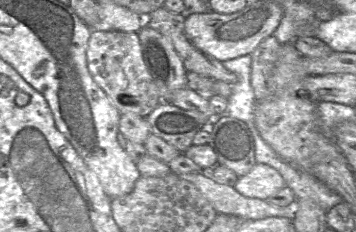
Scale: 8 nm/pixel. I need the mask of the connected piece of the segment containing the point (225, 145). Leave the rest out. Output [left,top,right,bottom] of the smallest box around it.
[207,115,257,177]

